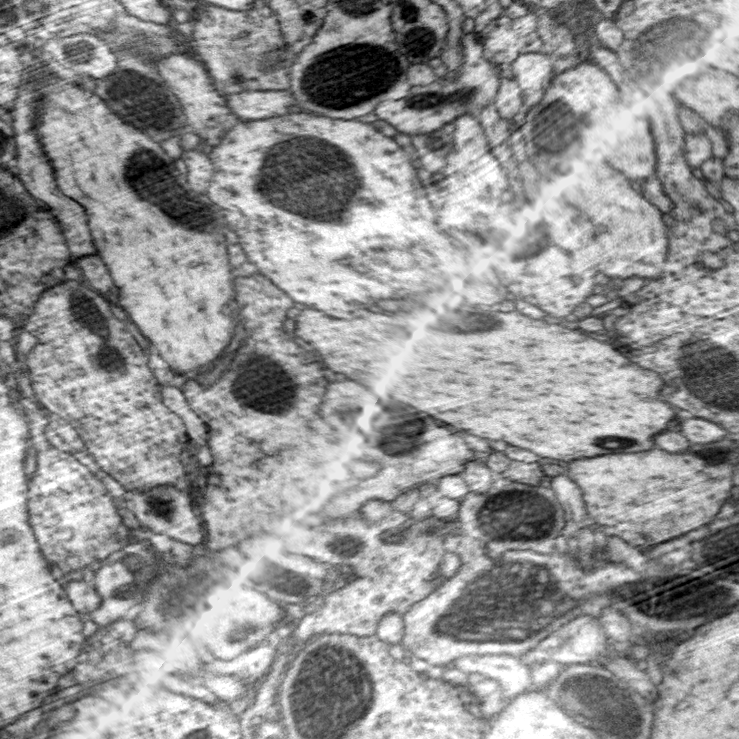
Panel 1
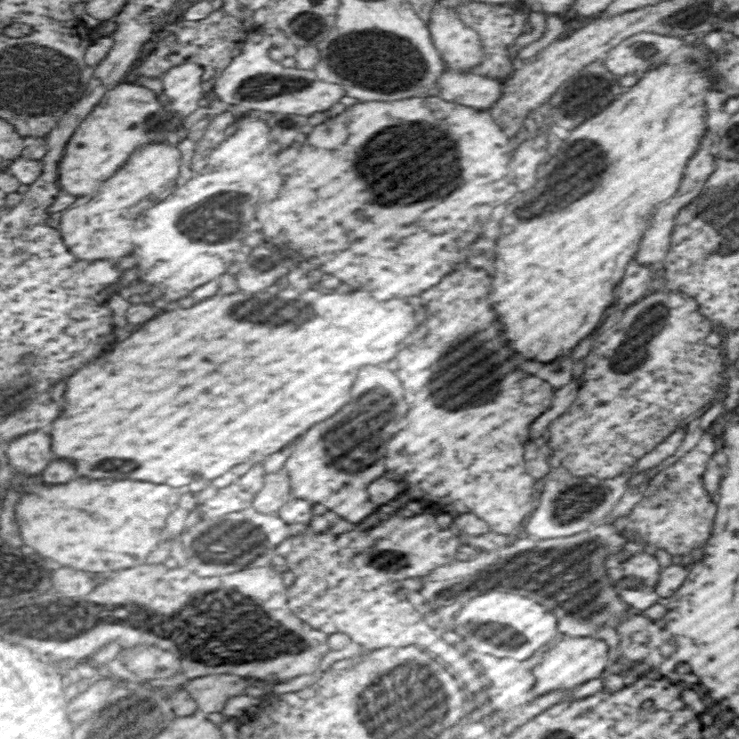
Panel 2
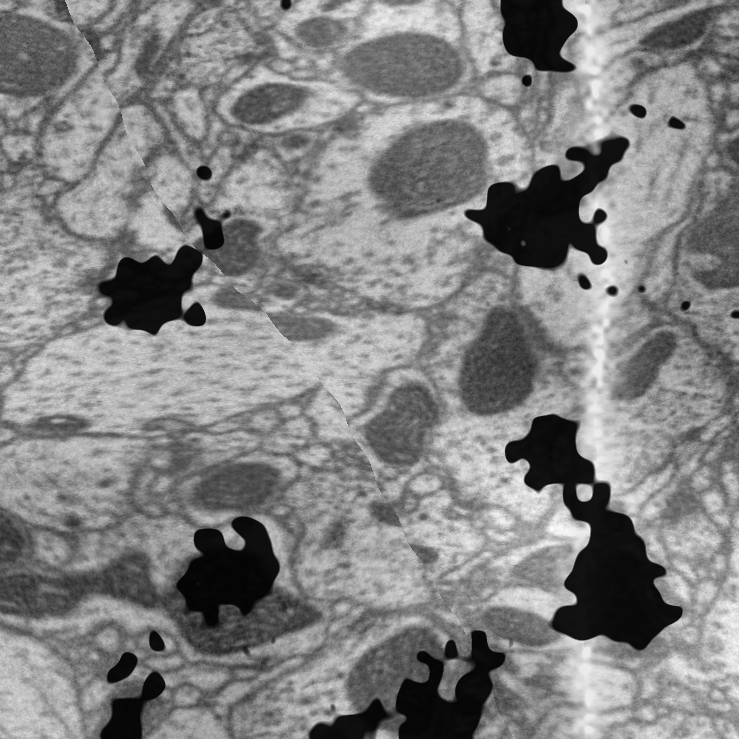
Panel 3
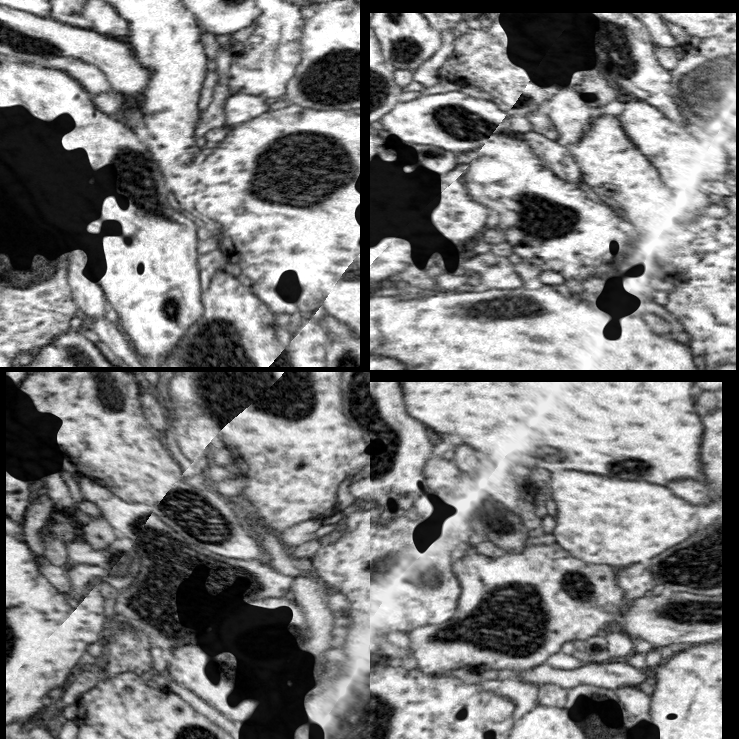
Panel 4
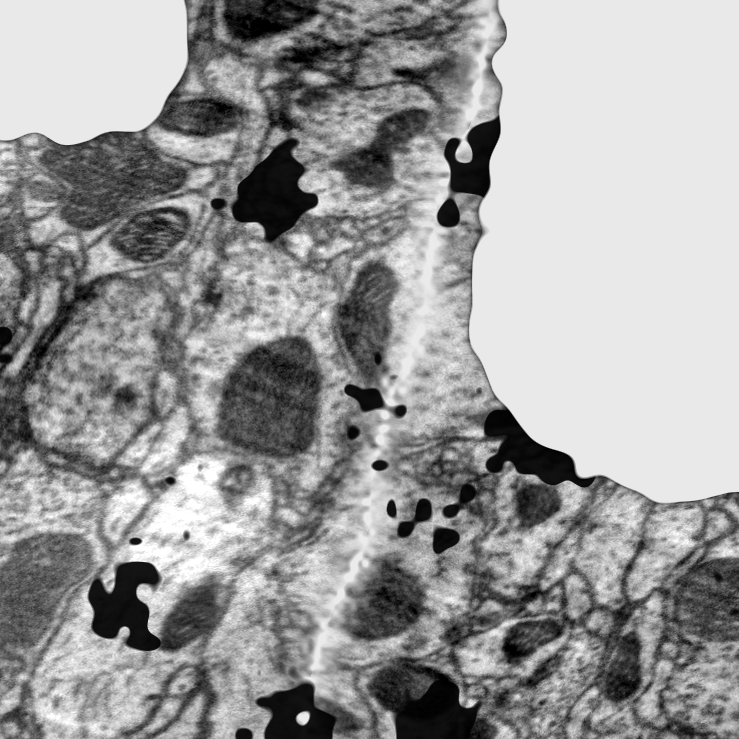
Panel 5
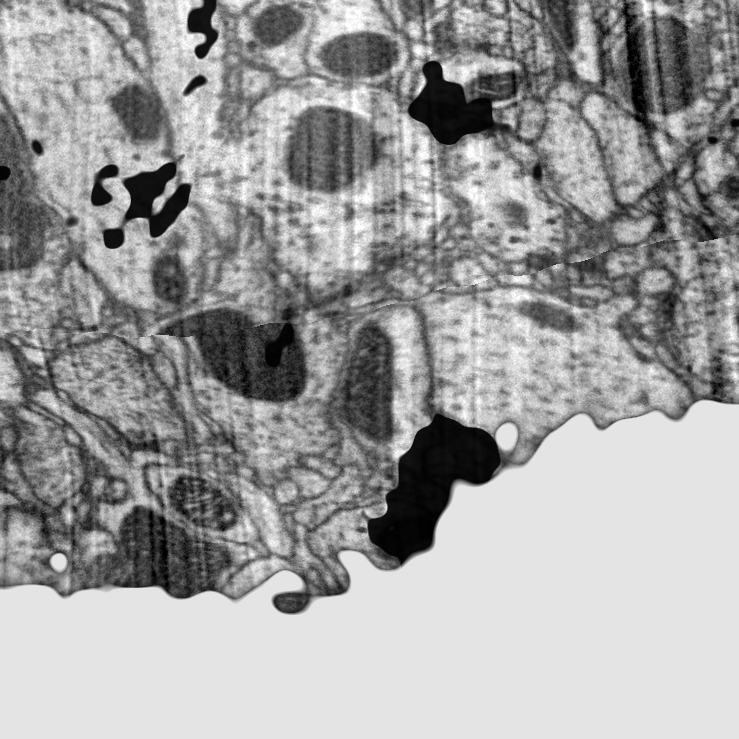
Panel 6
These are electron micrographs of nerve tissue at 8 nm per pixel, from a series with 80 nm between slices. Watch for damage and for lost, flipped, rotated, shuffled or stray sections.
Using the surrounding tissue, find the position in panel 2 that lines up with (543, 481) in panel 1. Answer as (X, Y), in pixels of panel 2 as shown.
(199, 509)

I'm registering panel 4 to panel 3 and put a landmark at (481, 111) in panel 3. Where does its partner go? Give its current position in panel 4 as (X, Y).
(268, 123)

